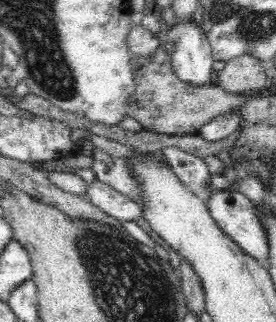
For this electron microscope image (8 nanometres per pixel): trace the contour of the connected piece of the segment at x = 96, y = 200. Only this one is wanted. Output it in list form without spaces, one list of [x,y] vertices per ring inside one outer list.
[[[91,181],[88,197],[91,203],[118,221],[136,221],[141,217],[141,205],[130,200],[123,192],[113,190],[100,181]]]

